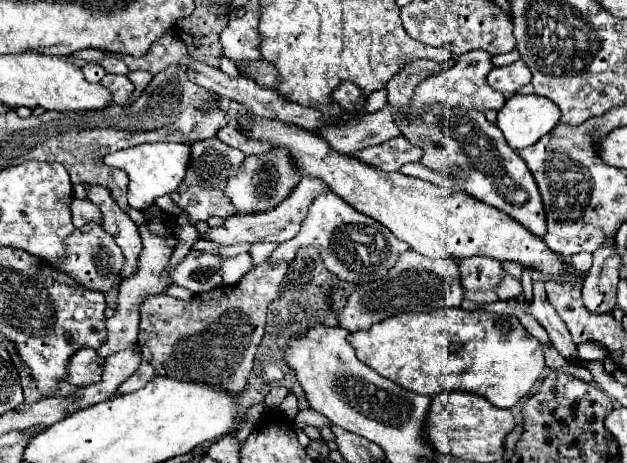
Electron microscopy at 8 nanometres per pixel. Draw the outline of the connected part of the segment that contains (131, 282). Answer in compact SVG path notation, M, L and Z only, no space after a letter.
M138 224L138 232L142 236L140 262L138 262L136 272L120 282L120 296L118 296L116 316L114 318L108 318L108 322L106 322L106 326L108 326L108 340L106 340L104 346L98 348L98 354L100 356L112 356L112 354L116 354L120 350L126 350L128 346L136 344L136 338L138 338L138 320L140 320L140 314L138 314L140 302L144 298L148 298L152 294L160 294L160 292L164 292L166 288L172 286L172 282L165 270L168 266L168 260L172 256L172 252L178 246L176 234L160 236L160 234L152 232L152 230L148 230L148 224Z

